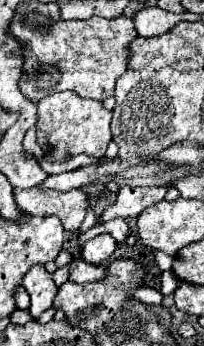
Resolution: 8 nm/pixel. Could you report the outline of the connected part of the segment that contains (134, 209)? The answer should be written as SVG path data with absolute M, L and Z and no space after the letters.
M121 187L119 197L113 205L109 205L101 217L97 219L97 225L111 221L115 217L137 217L143 209L159 203L167 193L167 187Z

